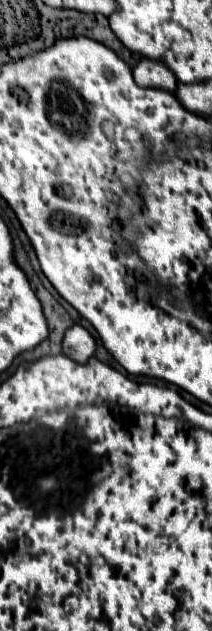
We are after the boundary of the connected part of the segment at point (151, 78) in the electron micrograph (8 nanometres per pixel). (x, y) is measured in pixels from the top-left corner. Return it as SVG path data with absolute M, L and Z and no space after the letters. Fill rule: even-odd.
M142 58L136 66L134 66L134 80L138 86L152 86L152 88L162 88L168 92L176 90L176 76L174 72L162 62L162 60L150 60L150 58Z

